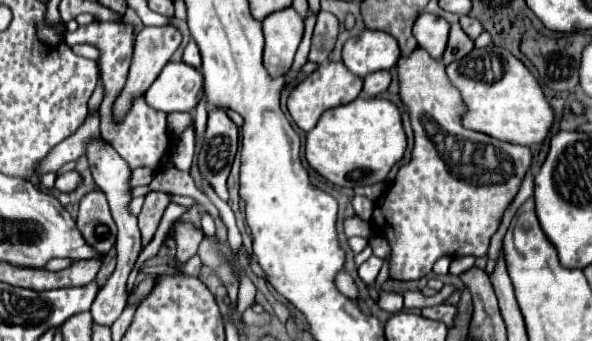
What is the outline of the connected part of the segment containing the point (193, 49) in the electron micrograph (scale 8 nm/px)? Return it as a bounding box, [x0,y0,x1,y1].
[182,40,202,70]

